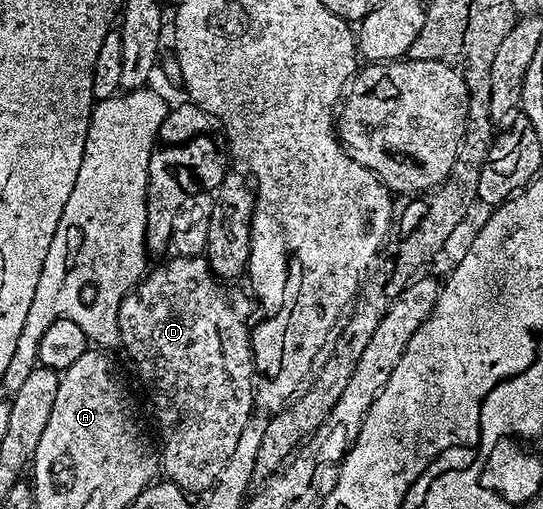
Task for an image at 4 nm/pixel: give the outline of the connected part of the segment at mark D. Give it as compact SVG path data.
M172 256L169 262L156 266L147 271L140 281L125 294L118 308L118 324L120 325L120 346L126 357L132 361L148 398L152 401L152 414L156 417L156 426L164 437L164 447L158 453L162 463L162 474L167 481L173 482L185 492L192 490L211 491L216 485L222 468L226 468L226 460L230 460L234 447L238 444L238 436L242 436L242 428L246 428L248 419L253 417L254 410L254 363L253 363L253 339L254 334L248 331L248 317L252 314L253 295L247 289L239 290L236 284L229 284L213 274L208 267L207 257L179 257Z

